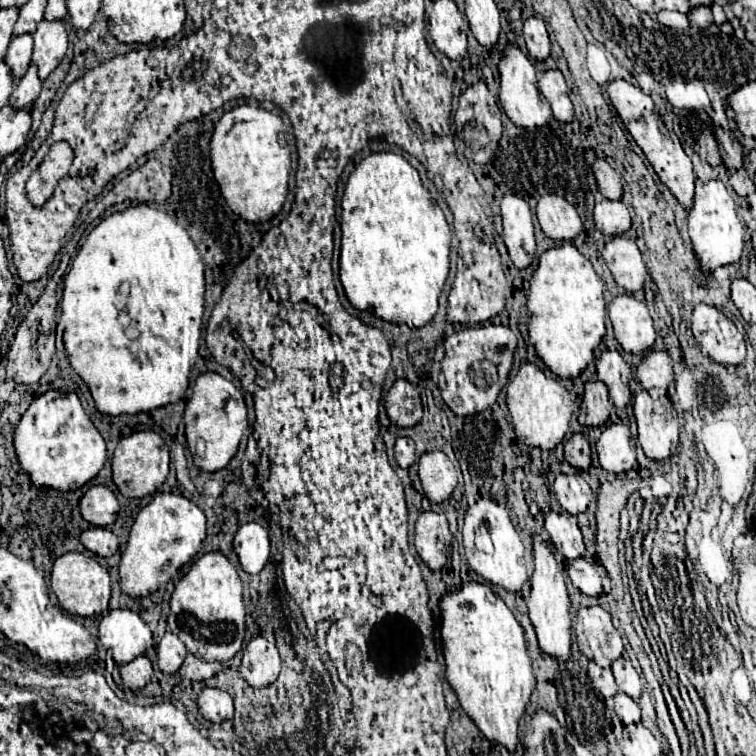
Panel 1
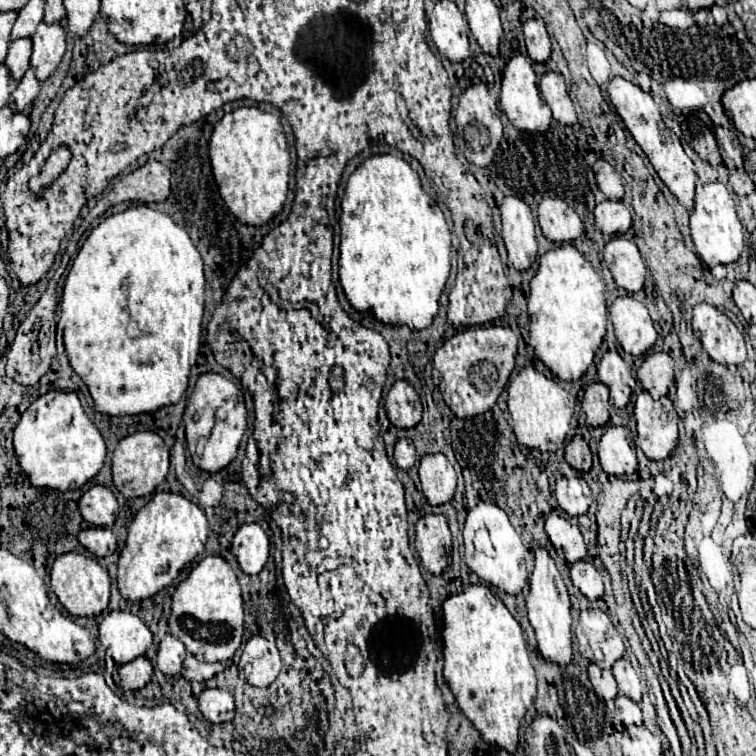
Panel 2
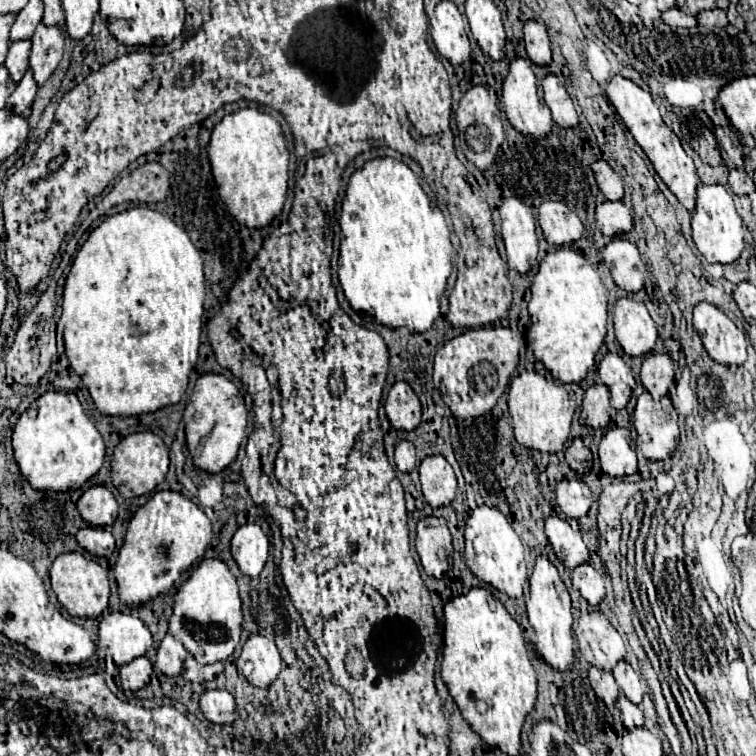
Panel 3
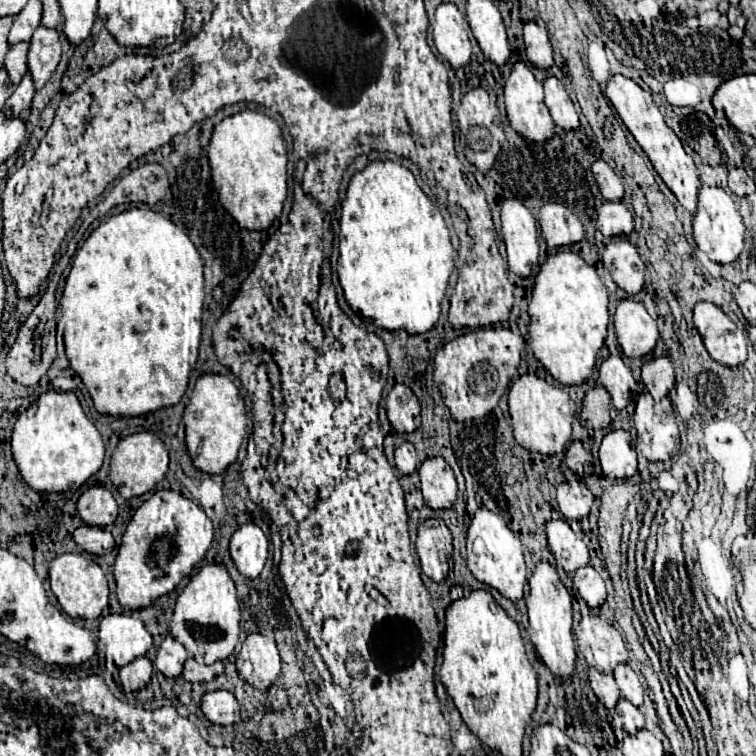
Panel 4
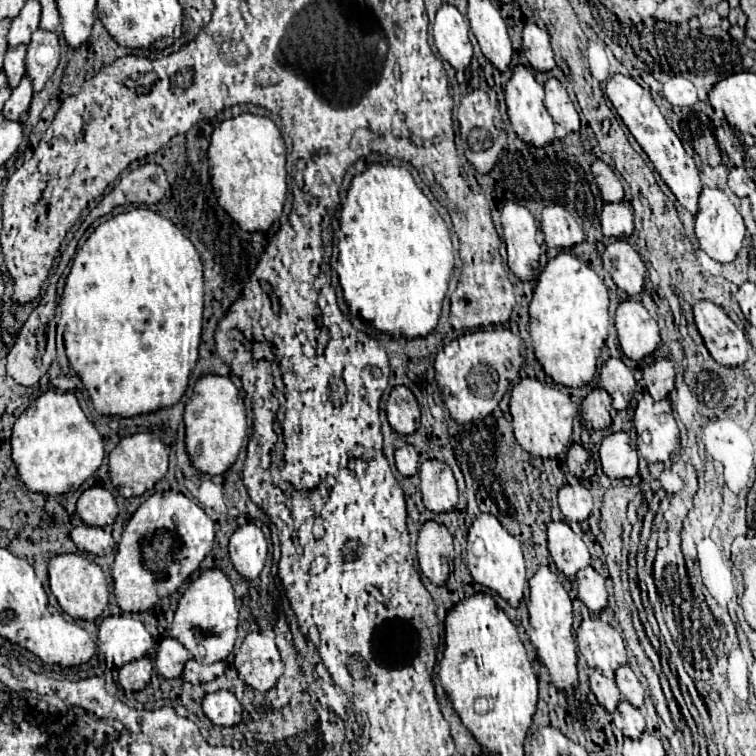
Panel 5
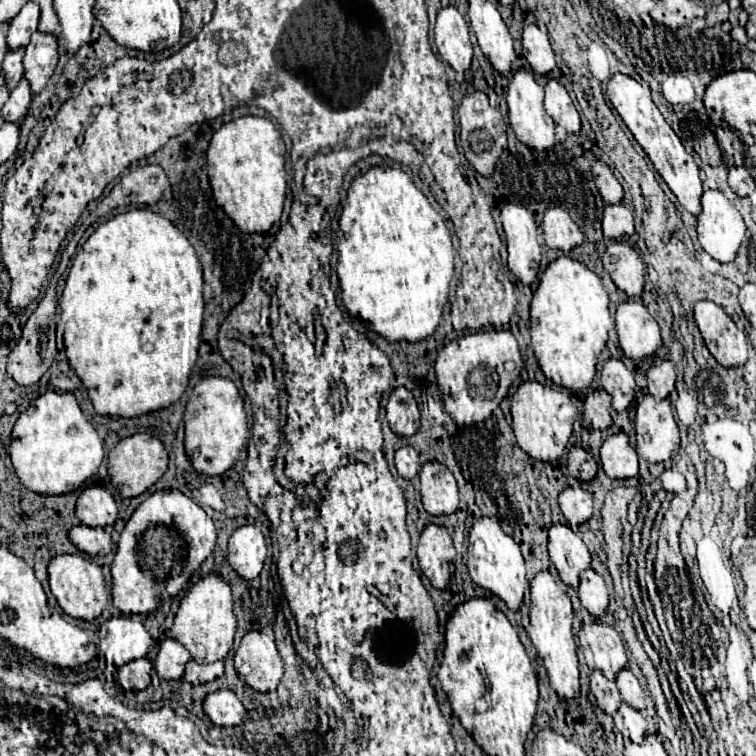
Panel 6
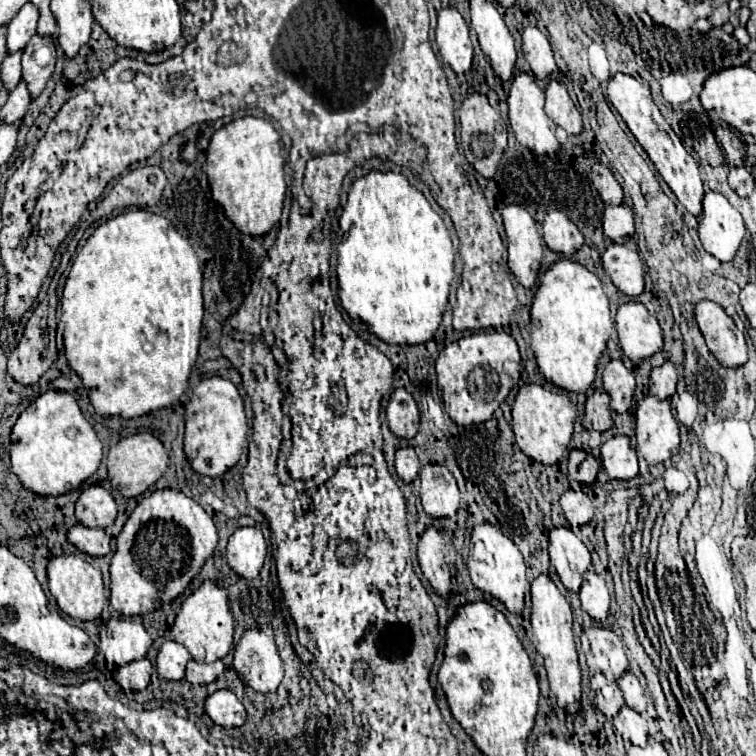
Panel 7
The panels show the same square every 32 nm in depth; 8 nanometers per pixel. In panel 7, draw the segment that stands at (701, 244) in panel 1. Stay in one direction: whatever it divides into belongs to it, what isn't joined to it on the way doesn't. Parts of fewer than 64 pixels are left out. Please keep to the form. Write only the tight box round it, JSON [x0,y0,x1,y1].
[698,190,746,262]

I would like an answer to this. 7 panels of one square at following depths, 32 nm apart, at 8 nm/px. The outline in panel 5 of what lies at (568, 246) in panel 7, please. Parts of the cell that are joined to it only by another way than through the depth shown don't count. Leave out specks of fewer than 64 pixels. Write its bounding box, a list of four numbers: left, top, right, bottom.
[540,204,584,248]

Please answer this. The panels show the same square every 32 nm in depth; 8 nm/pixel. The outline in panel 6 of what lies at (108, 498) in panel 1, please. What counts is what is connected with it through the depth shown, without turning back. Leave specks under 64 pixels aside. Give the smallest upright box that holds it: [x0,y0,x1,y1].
[76,486,118,526]

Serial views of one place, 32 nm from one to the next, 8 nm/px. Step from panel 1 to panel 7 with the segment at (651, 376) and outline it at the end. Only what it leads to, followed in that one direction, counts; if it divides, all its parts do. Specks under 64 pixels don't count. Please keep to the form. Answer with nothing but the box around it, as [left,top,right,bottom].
[648,362,676,400]

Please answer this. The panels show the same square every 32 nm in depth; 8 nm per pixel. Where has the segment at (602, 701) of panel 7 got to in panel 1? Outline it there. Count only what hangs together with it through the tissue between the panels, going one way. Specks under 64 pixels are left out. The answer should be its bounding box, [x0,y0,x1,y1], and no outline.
[588,660,618,698]

